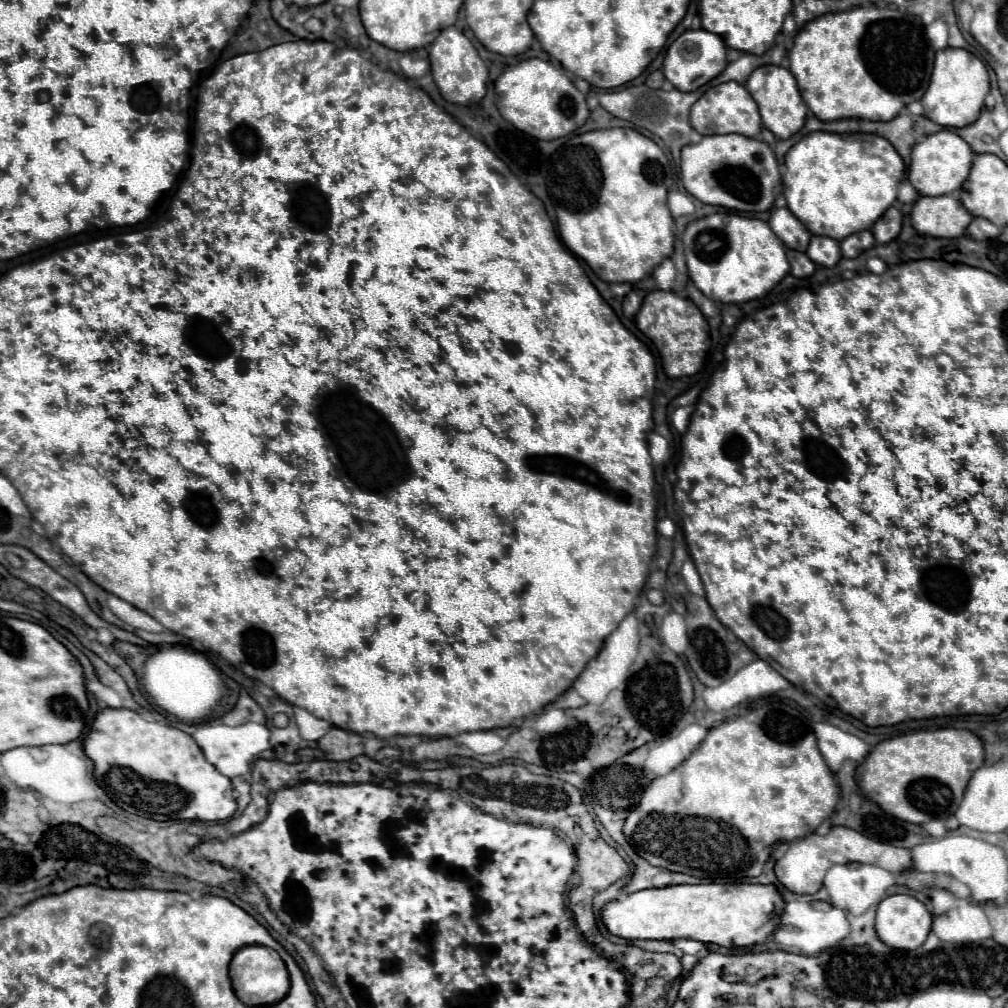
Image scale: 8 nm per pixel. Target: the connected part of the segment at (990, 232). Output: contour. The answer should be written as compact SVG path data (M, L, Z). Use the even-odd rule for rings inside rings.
M977 217L971 221L971 225L967 227L967 235L977 239L977 241L987 241L987 239L997 239L1001 235L1001 227Z

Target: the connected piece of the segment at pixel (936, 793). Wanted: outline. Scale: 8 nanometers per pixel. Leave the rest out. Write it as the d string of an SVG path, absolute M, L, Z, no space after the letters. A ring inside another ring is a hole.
M940 727L904 733L881 741L855 771L861 793L887 815L923 825L937 817L951 817L975 769L983 765L983 743L971 731Z

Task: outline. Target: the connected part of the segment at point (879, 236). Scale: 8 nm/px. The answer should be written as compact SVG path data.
M889 207L885 211L885 215L873 225L871 231L873 231L877 245L885 245L885 243L893 241L901 231L901 211L895 207Z

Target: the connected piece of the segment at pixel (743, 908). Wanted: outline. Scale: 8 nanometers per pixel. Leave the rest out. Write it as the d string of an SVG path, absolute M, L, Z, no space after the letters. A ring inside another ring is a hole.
M669 885L619 895L601 909L603 925L623 939L693 939L719 947L749 947L769 939L779 925L783 899L773 885Z

